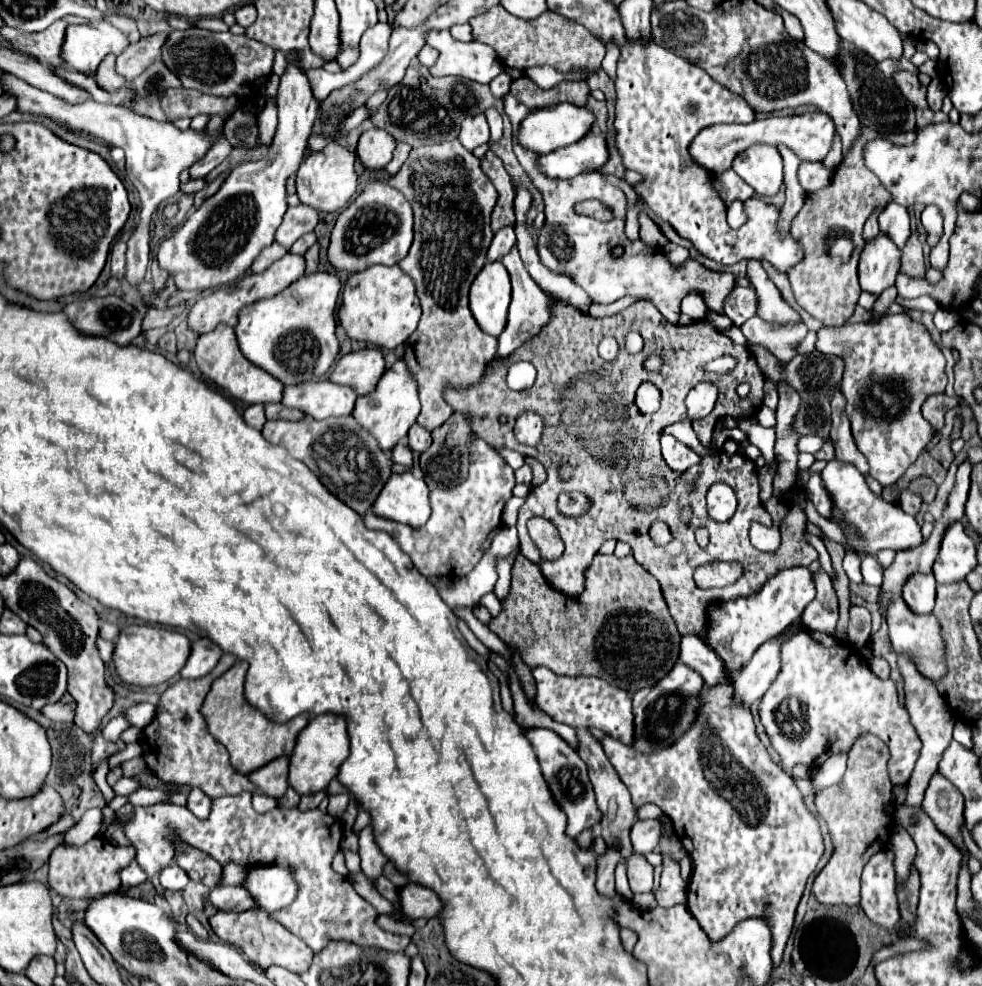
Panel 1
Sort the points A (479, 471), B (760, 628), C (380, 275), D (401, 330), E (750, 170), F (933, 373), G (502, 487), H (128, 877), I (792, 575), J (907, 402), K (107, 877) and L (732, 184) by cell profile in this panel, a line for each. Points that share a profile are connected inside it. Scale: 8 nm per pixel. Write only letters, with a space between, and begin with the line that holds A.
A G
B I
C D
E
F J
H
K
L

